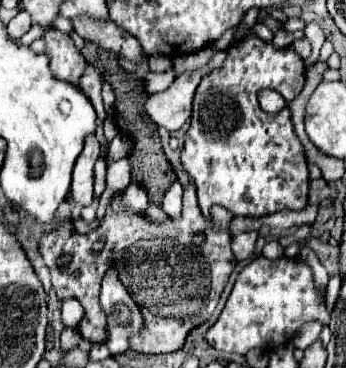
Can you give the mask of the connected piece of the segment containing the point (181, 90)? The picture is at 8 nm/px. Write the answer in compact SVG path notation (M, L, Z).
M217 52L217 54L213 54L213 58L209 60L207 66L197 68L193 72L179 74L167 90L151 94L145 100L145 114L157 126L163 126L167 130L179 130L191 116L193 94L195 94L201 78L205 74L209 74L209 70L219 68L223 64L223 60L225 60L225 52Z

